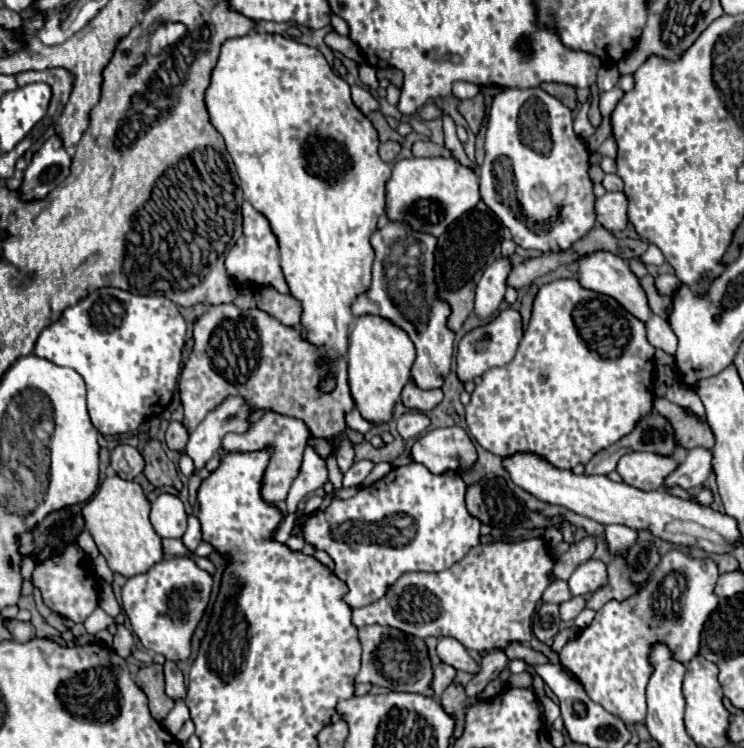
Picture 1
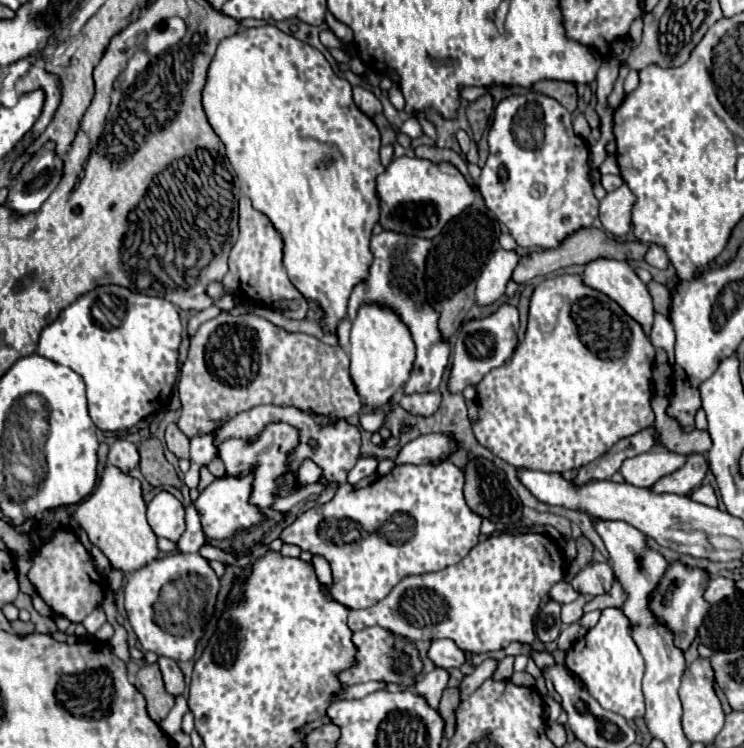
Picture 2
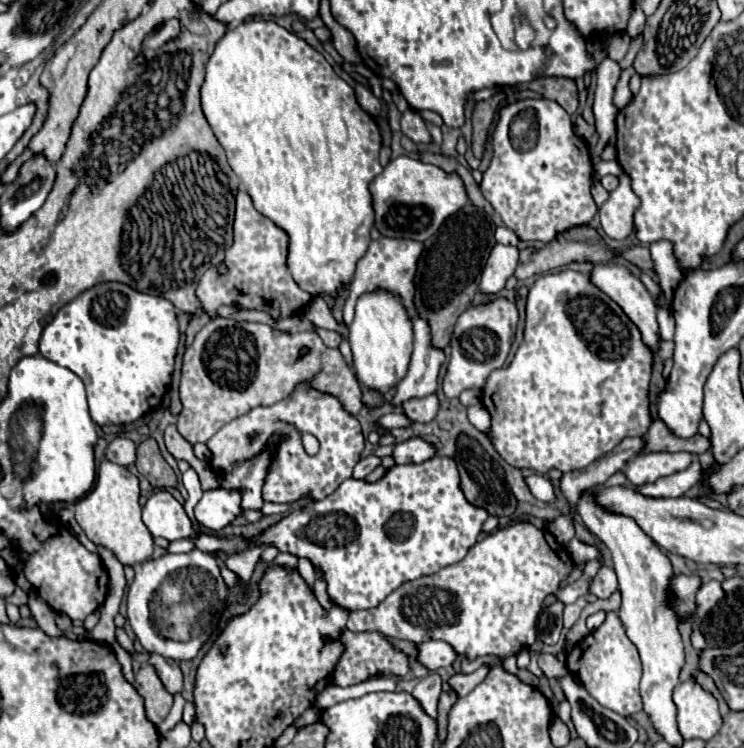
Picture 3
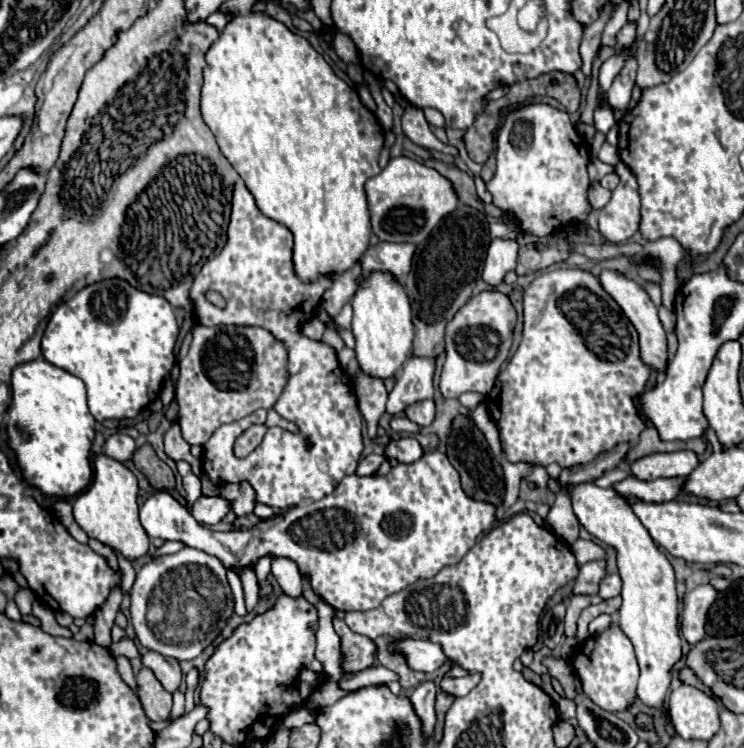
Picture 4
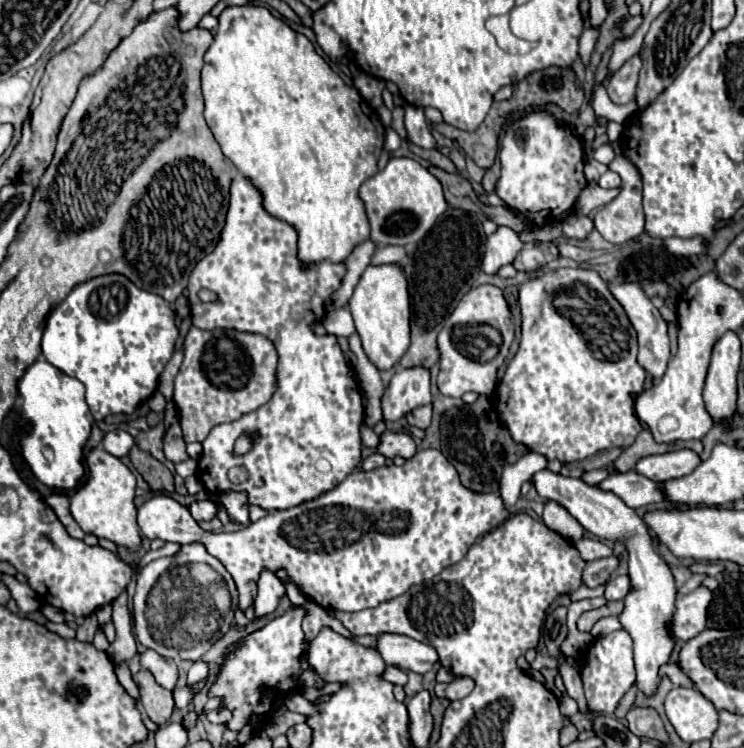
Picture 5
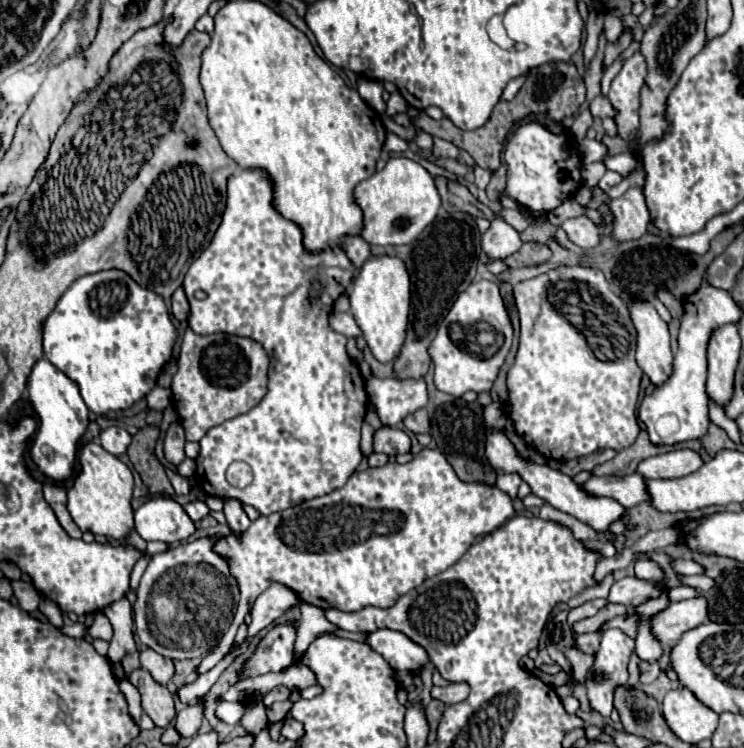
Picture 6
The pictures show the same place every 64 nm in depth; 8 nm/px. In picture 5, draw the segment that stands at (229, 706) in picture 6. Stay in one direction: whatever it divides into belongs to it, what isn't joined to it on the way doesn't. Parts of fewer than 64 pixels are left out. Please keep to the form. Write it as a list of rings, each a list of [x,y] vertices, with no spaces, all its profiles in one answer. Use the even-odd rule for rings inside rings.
[[[220,706],[220,708],[210,710],[208,718],[210,718],[210,722],[220,722],[220,724],[224,724],[224,722],[230,722],[230,720],[232,720],[232,710],[226,708],[226,706]]]

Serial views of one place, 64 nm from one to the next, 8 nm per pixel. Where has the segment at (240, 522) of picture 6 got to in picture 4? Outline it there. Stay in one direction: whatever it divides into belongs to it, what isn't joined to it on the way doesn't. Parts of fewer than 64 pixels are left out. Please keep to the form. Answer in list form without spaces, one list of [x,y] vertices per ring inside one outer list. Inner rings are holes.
[[[223,484],[222,486],[218,486],[218,496],[222,496],[224,500],[230,502],[232,512],[234,512],[238,518],[244,518],[244,516],[252,514],[254,504],[256,504],[254,492],[252,492],[250,484]]]

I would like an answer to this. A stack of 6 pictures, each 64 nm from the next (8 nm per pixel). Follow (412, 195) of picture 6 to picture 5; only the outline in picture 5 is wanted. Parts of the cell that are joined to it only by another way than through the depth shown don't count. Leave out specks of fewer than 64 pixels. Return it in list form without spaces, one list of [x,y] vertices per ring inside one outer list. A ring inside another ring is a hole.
[[[390,158],[388,166],[360,186],[370,222],[370,240],[378,246],[410,246],[420,242],[436,218],[448,208],[440,182],[412,158]]]

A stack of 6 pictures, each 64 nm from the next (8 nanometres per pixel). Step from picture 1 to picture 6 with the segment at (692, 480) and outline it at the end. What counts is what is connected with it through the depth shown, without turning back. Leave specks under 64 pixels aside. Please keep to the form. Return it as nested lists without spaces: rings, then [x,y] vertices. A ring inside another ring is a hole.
[[[638,474],[632,476],[602,476],[602,478],[588,478],[580,484],[584,492],[592,496],[606,496],[620,502],[624,508],[632,508],[640,502],[648,502],[648,492],[644,488],[644,480]]]

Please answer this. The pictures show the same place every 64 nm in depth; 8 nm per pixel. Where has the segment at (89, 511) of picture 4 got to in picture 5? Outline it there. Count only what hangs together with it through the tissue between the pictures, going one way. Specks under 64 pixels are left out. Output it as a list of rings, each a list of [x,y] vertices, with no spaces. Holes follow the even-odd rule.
[[[96,446],[86,454],[84,482],[70,494],[70,512],[86,534],[108,538],[118,546],[126,546],[128,550],[138,550],[142,536],[136,524],[134,490],[136,478],[128,466],[124,466],[116,456],[108,454],[102,446]]]

